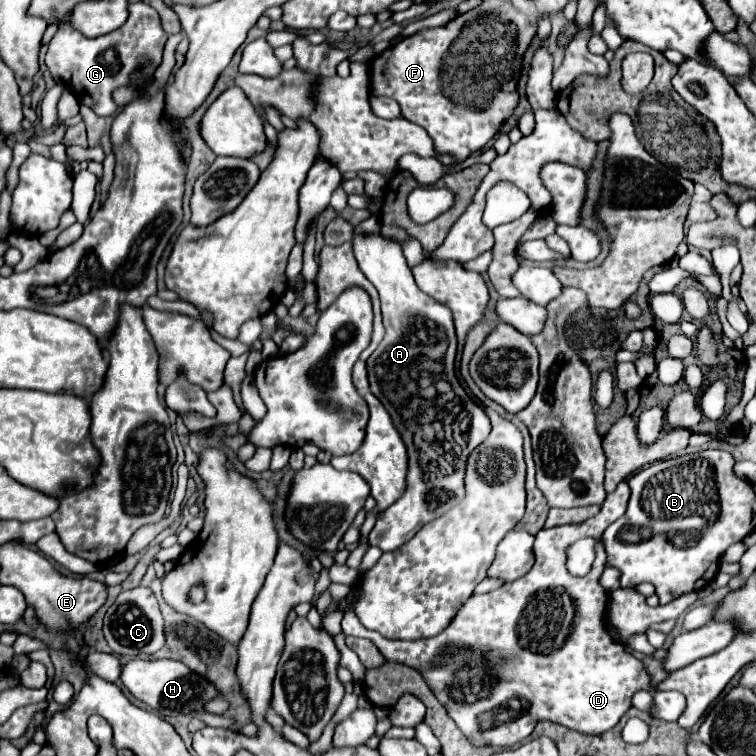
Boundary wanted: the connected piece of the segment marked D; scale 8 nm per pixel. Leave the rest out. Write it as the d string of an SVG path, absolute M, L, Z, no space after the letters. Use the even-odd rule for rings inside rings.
M620 482L618 488L606 496L600 512L578 524L564 524L554 528L542 528L536 534L534 556L536 564L528 574L514 582L506 582L494 592L488 594L472 594L460 612L454 616L452 624L434 638L404 642L404 640L388 640L378 632L364 628L354 612L346 612L342 620L344 634L360 636L372 640L378 650L389 662L402 662L418 670L424 682L430 686L434 696L446 706L452 720L458 724L462 734L478 746L512 746L518 740L528 738L534 730L534 724L540 720L550 720L562 724L566 728L584 732L584 734L602 734L618 724L622 714L630 708L630 698L638 690L646 690L650 686L650 678L642 666L626 648L612 640L604 630L604 612L608 596L604 588L598 586L600 572L606 566L604 544L598 540L596 560L592 570L578 578L568 574L564 568L564 548L572 544L576 538L592 536L602 538L602 532L626 512L626 504L630 498L628 482ZM512 698L520 698L522 704L506 704Z

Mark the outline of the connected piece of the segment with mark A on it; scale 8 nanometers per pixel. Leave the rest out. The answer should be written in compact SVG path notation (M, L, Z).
M354 232L352 248L360 270L380 294L386 328L382 342L368 358L370 390L392 416L410 458L406 492L378 516L368 536L370 546L394 552L420 526L442 516L462 500L466 458L490 434L490 420L456 380L454 360L458 344L450 308L416 286L400 244L382 234Z

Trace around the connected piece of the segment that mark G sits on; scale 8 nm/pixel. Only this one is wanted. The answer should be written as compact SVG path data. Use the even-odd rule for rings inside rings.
M144 2L128 4L128 12L128 20L114 32L102 34L98 38L86 38L80 32L70 30L70 26L62 26L48 44L46 66L52 76L60 76L62 82L74 90L80 104L92 108L98 116L116 114L118 106L112 100L114 88L152 76L152 72L162 62L162 50L168 34L160 26L158 12Z

